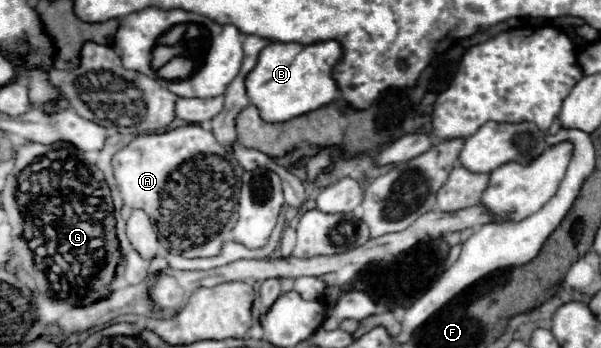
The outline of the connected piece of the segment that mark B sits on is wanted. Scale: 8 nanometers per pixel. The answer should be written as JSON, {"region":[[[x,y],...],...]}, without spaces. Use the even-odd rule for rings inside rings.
{"region":[[[268,42],[268,46],[260,52],[256,66],[246,76],[246,96],[252,106],[258,108],[260,118],[264,122],[288,122],[296,116],[318,110],[324,104],[340,98],[340,90],[332,78],[332,68],[342,58],[342,50],[338,42],[316,42],[316,44],[296,44],[296,42]]]}

